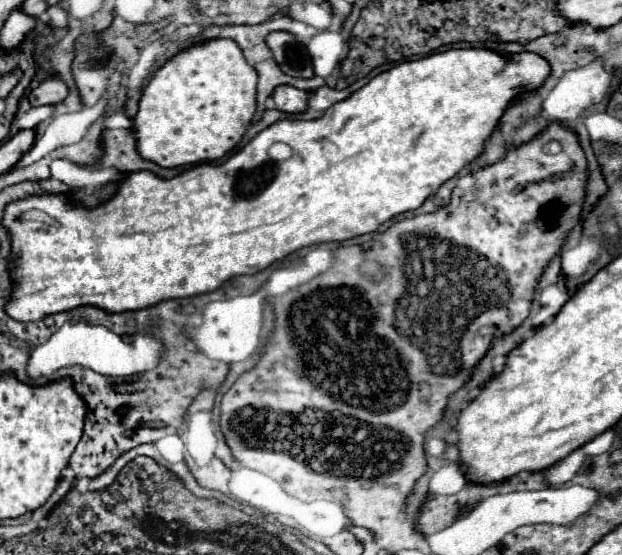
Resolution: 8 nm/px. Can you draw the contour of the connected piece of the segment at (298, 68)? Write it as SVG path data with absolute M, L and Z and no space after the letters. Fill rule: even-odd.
M270 32L266 36L266 44L274 54L274 60L282 68L282 72L298 78L312 78L312 60L308 52L300 46L296 36L288 32Z

